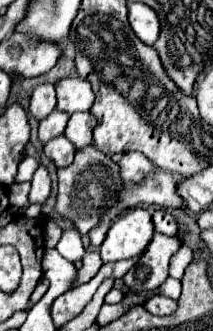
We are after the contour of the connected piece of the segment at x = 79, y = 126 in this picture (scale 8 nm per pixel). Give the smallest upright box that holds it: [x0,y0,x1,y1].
[65,112,95,148]

